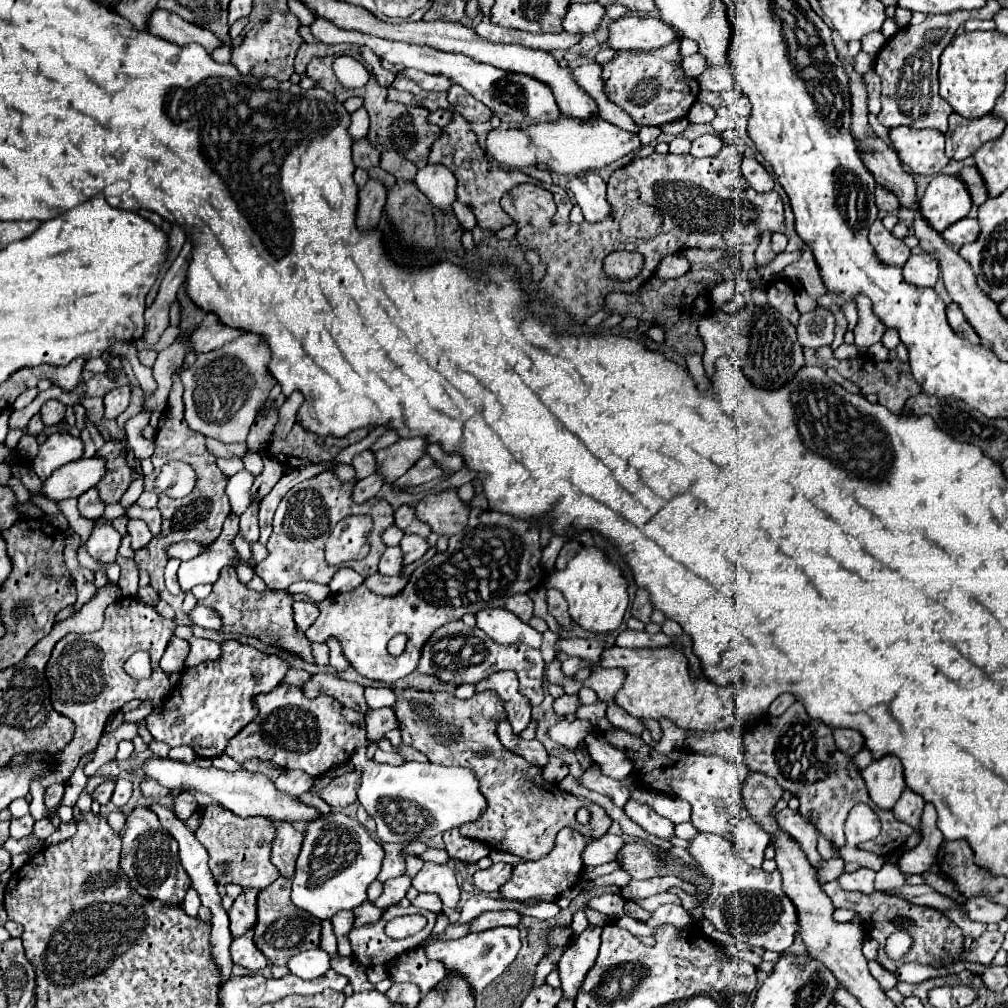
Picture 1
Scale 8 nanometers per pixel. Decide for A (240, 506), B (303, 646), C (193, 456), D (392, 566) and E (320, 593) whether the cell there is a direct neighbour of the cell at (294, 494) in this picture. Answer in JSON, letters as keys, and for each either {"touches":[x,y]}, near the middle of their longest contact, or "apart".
{"A":"apart","B":{"touches":[277,589]},"C":"apart","D":{"touches":[380,558]},"E":{"touches":[307,580]}}

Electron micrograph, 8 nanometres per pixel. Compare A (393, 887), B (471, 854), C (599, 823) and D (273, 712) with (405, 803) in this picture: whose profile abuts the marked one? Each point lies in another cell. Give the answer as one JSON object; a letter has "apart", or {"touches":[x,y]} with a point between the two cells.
{"A":"apart","B":{"touches":[451,829]},"C":{"touches":[478,787]},"D":{"touches":[355,751]}}

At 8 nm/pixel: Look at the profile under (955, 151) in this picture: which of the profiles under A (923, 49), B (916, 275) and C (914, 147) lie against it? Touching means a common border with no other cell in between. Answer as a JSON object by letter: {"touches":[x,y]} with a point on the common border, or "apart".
{"A":{"touches":[947,122]},"B":"apart","C":{"touches":[944,147]}}

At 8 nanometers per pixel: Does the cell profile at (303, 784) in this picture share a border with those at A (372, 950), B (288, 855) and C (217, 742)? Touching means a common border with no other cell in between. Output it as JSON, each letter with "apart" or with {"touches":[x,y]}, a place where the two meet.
{"A":"apart","B":"apart","C":"apart"}

